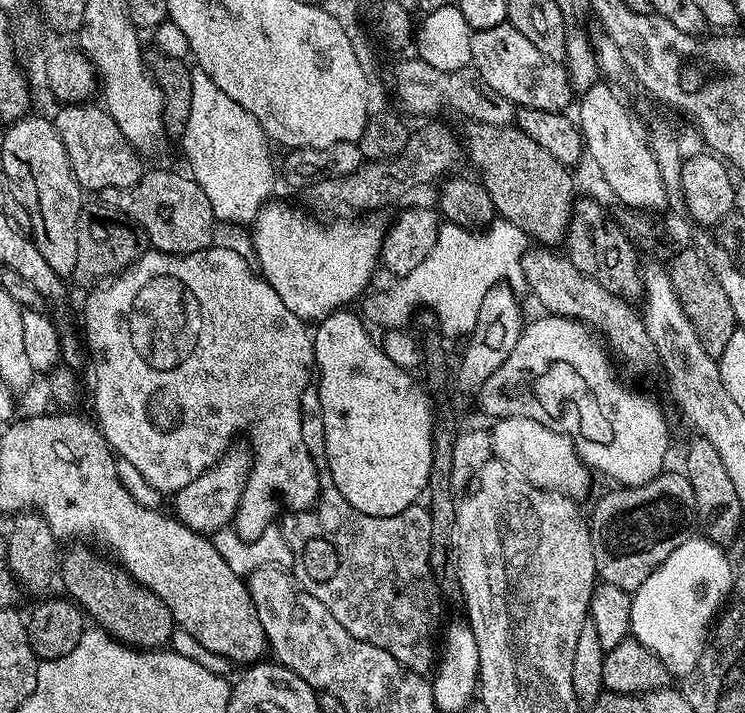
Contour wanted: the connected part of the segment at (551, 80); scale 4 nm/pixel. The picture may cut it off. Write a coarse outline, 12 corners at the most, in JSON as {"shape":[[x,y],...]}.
{"shape":[[507,22],[471,63],[514,106],[567,113],[568,69]]}

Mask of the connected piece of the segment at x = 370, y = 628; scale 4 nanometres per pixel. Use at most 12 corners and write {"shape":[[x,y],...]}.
{"shape":[[302,442],[320,499],[282,535],[302,590],[351,636],[431,673],[442,597],[432,519],[342,498],[320,452]]}

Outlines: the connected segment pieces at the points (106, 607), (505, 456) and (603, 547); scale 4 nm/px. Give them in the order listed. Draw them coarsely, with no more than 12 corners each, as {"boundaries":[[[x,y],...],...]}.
{"boundaries":[[[84,548],[58,580],[95,627],[160,650],[172,615],[119,563]],[[502,416],[492,454],[538,488],[577,502],[593,473],[570,437]],[[687,475],[616,486],[588,529],[597,577],[633,593],[690,538]]]}

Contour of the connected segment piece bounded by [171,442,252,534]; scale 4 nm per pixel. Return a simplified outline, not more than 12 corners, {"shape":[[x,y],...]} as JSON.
{"shape":[[233,443],[217,464],[171,497],[190,530],[215,534],[235,521],[252,469]]}

